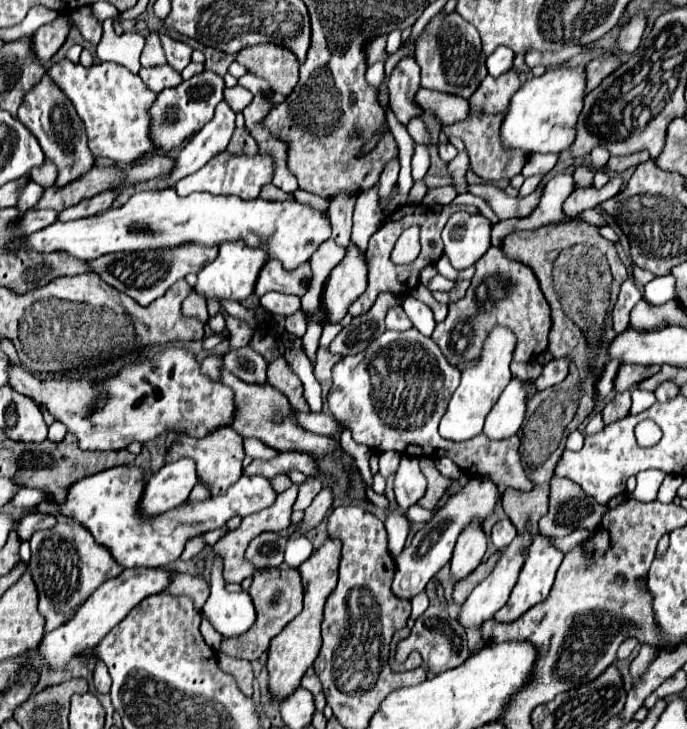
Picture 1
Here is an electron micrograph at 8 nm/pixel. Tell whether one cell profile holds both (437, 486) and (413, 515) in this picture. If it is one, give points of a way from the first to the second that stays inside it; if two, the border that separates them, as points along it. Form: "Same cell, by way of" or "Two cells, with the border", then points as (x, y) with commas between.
Two cells, with the border (419, 503), (419, 505), (422, 506), (422, 508), (434, 511)

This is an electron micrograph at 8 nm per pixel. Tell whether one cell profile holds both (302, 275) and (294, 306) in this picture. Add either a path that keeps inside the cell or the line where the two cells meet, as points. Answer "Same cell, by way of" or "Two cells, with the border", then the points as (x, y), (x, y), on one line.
Two cells, with the border (260, 297), (264, 296), (264, 294), (274, 291), (277, 293), (294, 295), (301, 299)

